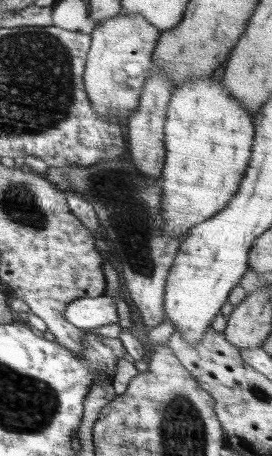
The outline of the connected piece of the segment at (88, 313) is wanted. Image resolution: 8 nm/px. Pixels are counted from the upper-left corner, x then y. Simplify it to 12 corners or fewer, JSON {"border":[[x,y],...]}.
{"border":[[106,294],[66,305],[64,318],[79,329],[118,323]]}

